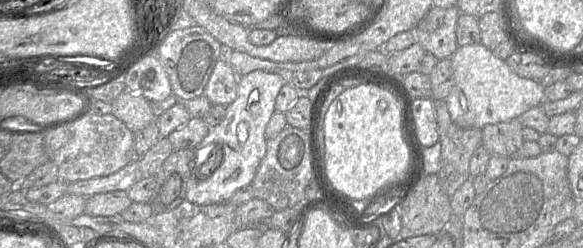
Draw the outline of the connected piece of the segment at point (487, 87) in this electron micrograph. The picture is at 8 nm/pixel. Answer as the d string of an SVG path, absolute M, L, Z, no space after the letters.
M481 42L459 46L450 59L453 68L453 87L445 100L452 121L462 128L482 129L487 124L509 121L544 102L545 87L540 81L519 76L505 60L496 56L492 49Z

